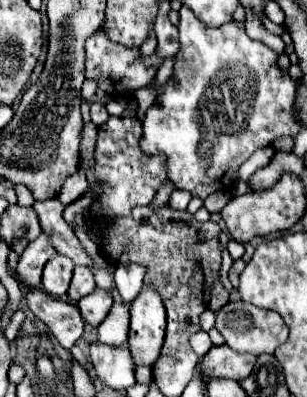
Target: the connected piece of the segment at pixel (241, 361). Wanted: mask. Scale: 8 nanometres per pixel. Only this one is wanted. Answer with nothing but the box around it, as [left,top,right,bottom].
[201,345,257,381]

